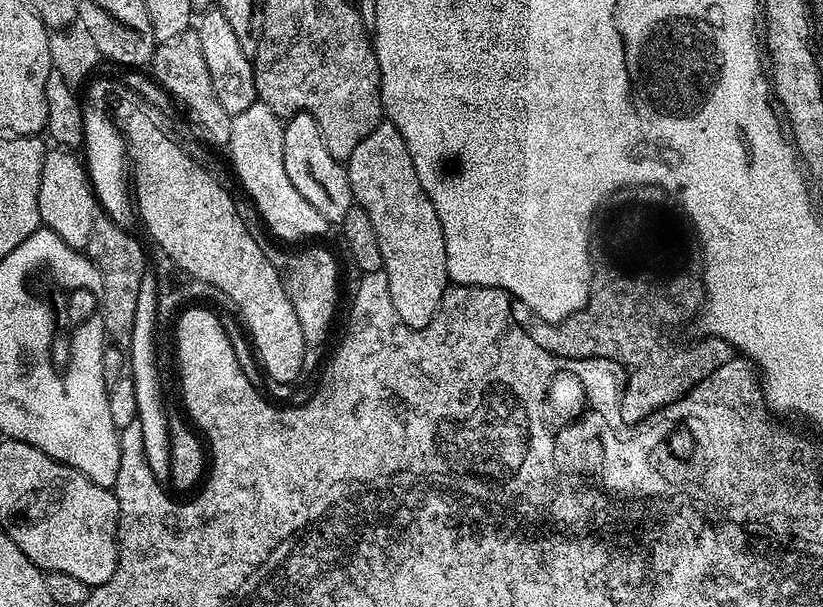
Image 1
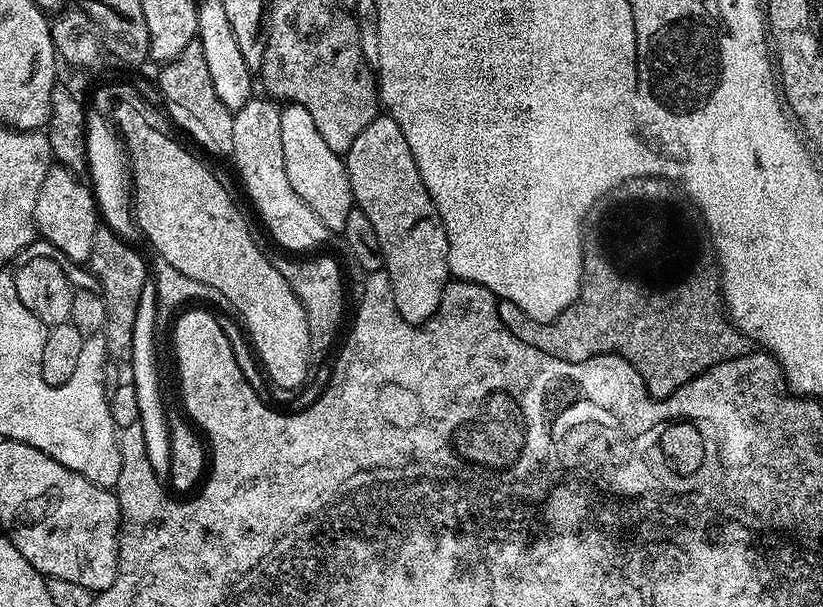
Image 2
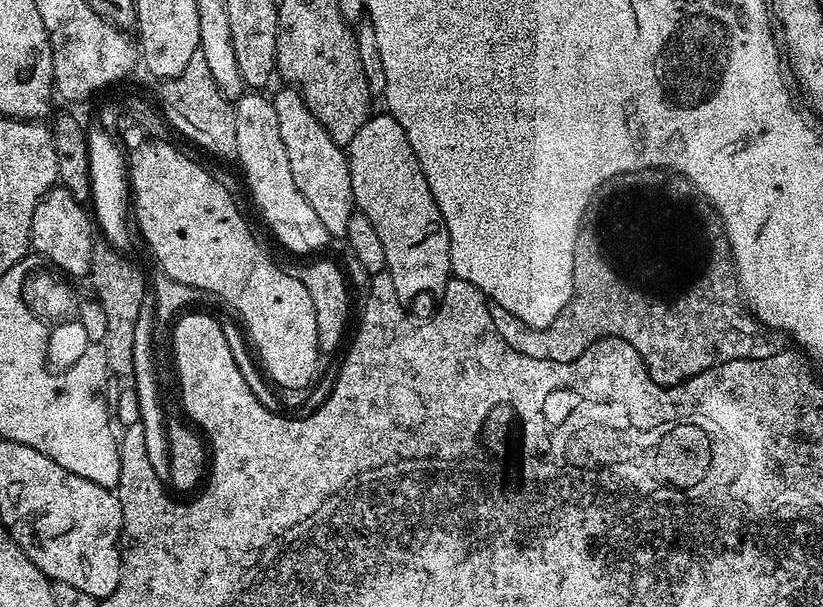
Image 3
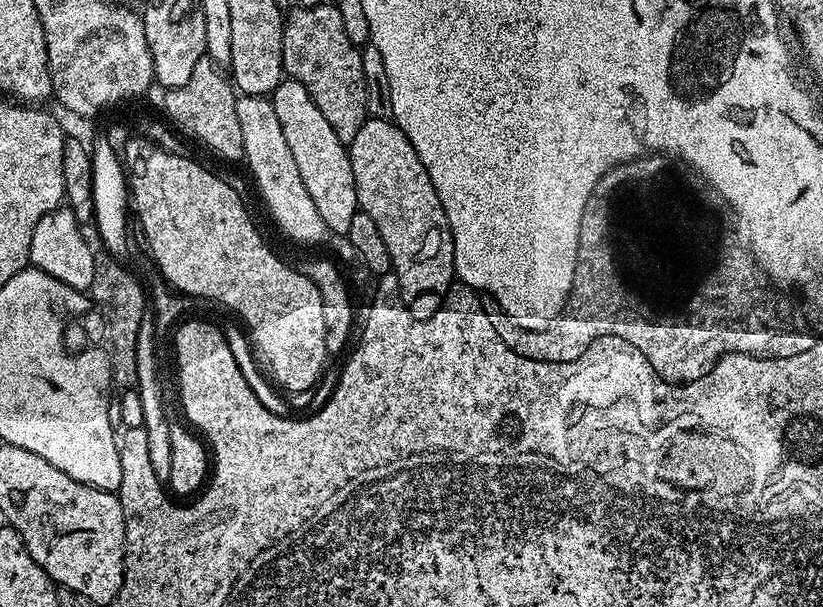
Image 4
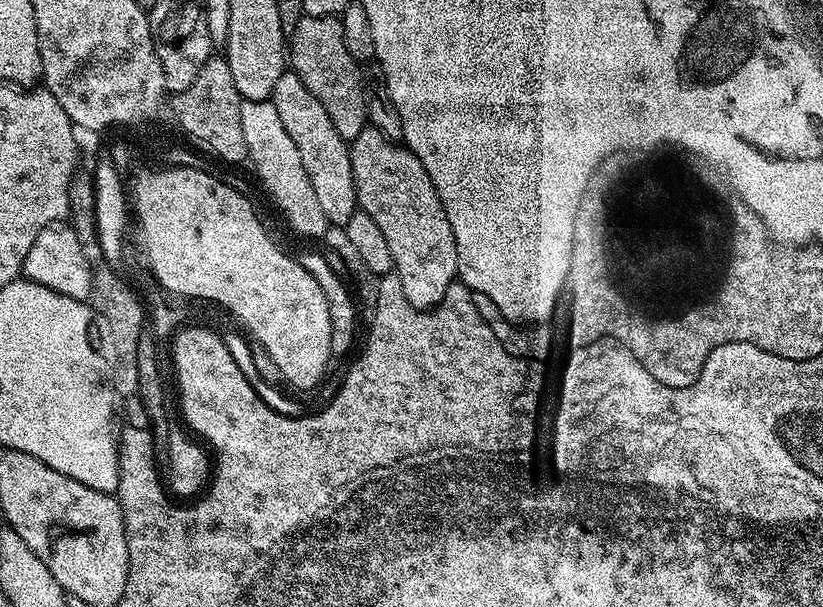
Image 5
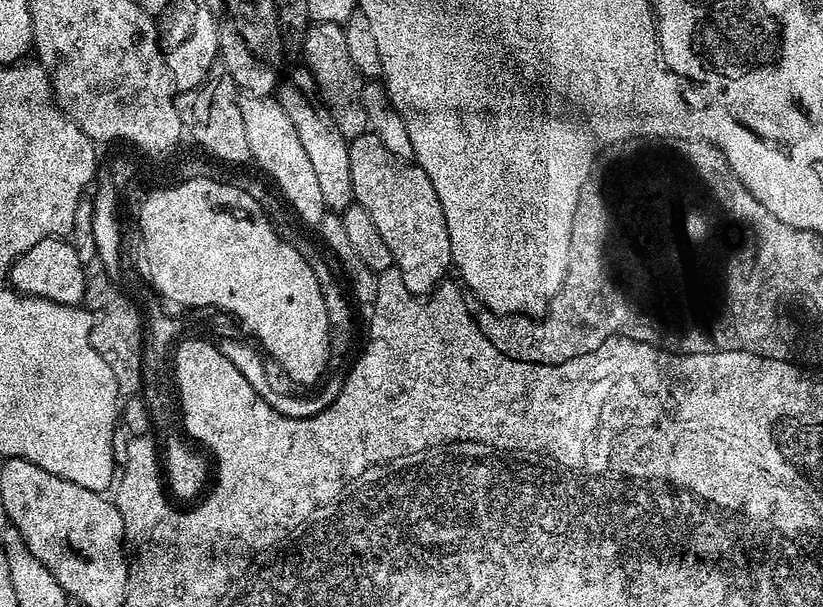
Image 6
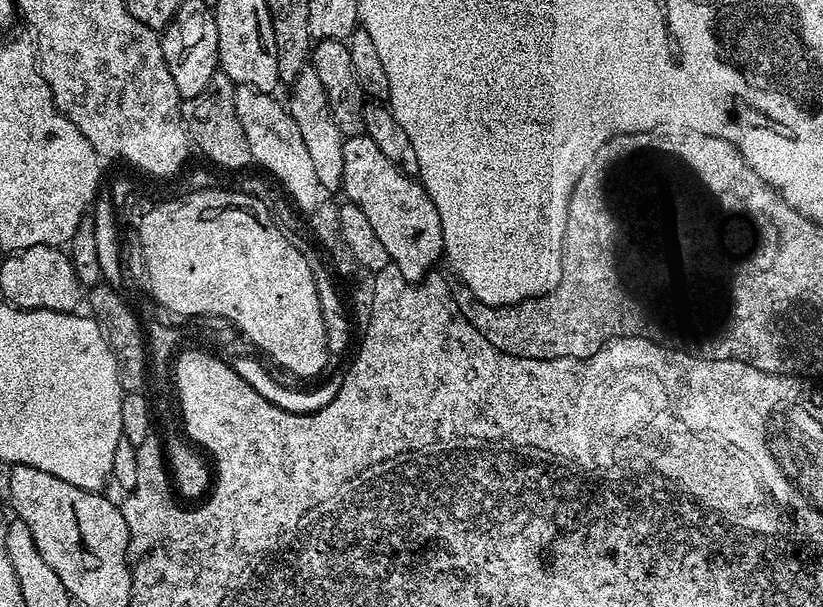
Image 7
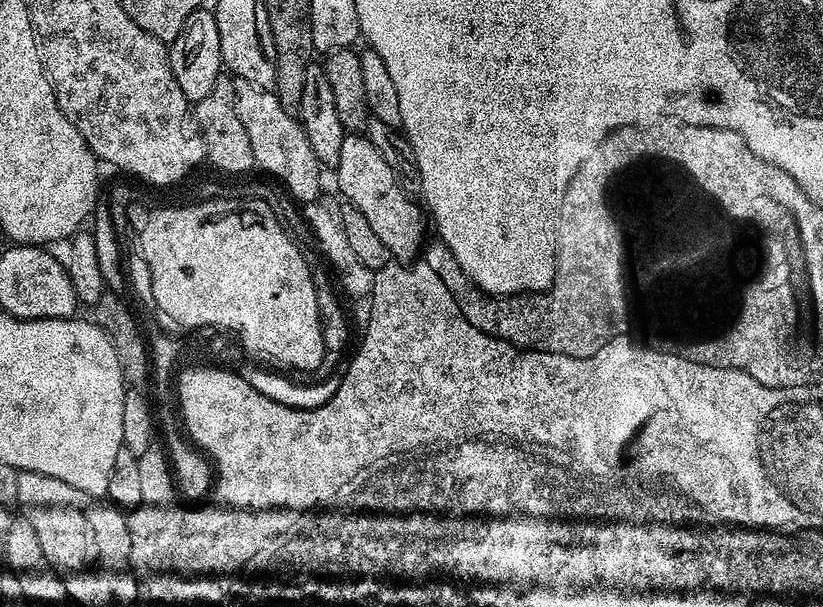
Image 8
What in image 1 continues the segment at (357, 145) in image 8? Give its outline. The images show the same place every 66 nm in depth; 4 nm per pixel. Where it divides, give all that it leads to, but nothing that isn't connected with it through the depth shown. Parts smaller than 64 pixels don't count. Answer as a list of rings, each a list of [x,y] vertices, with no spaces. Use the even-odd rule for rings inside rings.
[[[390,122],[370,130],[346,161],[352,198],[370,218],[390,286],[390,302],[408,328],[424,328],[432,321],[450,287],[446,270],[446,242],[442,222],[418,182],[410,150]]]

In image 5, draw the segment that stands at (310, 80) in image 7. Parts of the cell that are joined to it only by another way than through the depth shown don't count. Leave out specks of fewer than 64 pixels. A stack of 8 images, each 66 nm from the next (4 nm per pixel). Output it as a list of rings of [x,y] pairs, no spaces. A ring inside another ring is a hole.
[[[284,71],[282,78],[278,78],[274,85],[271,101],[274,110],[278,110],[286,134],[290,134],[294,147],[298,149],[302,167],[306,169],[306,178],[310,178],[310,186],[314,186],[322,214],[326,214],[329,225],[345,226],[358,211],[349,141],[343,140],[338,130],[334,130],[330,114],[326,114],[322,102],[318,102],[318,98],[314,98],[314,94],[306,90],[306,82],[302,82],[296,72]]]

